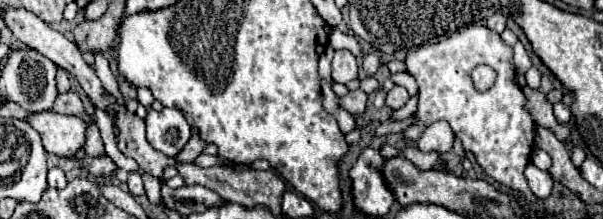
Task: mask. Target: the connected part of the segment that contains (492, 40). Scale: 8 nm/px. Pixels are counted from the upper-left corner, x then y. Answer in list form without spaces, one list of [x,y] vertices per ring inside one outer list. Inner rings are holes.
[[[470,23],[454,34],[408,51],[406,67],[408,73],[412,73],[418,81],[420,99],[416,111],[418,125],[406,129],[404,137],[418,141],[426,125],[446,119],[452,125],[454,135],[462,139],[464,149],[476,155],[480,167],[490,177],[516,191],[522,191],[528,201],[534,201],[536,197],[528,189],[524,177],[524,169],[530,163],[534,143],[534,121],[524,109],[526,99],[522,95],[522,89],[514,83],[516,71],[512,67],[512,47],[508,47],[500,35],[488,27]],[[480,63],[490,65],[498,73],[494,85],[486,93],[480,93],[470,79],[472,69]]]

